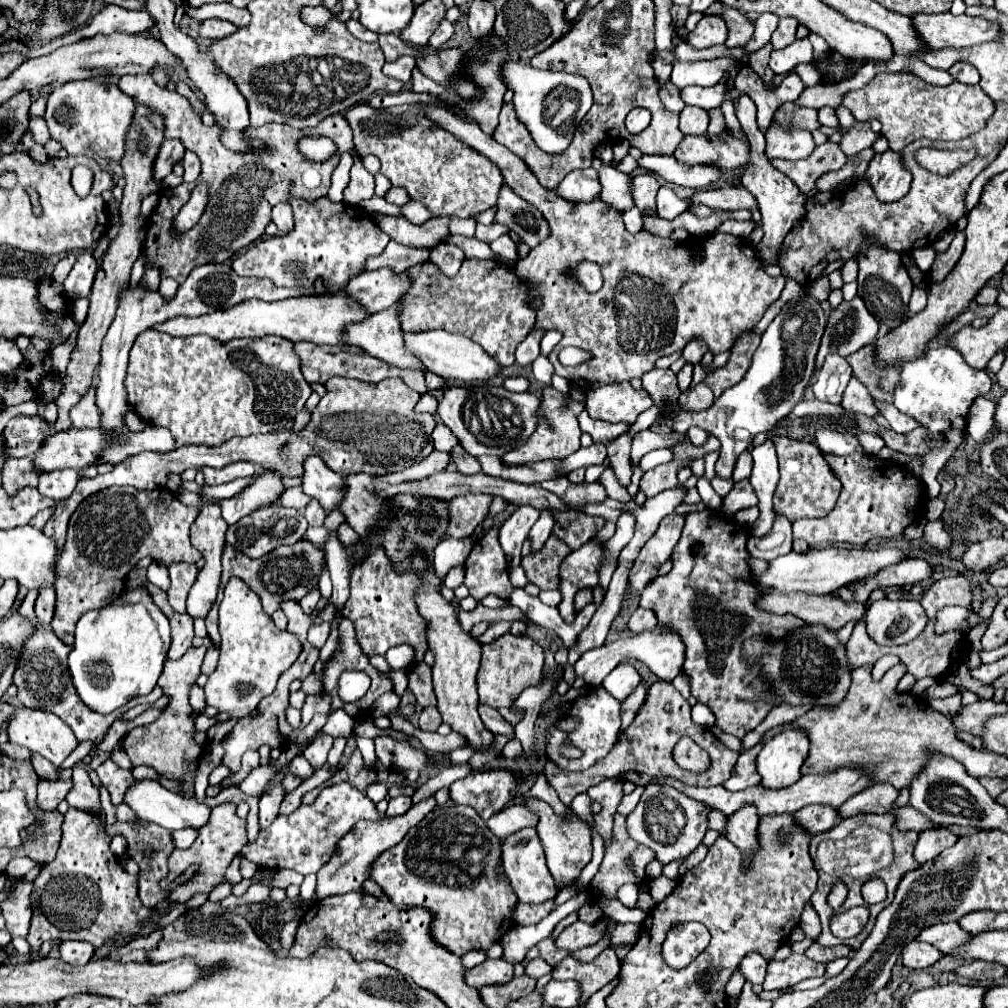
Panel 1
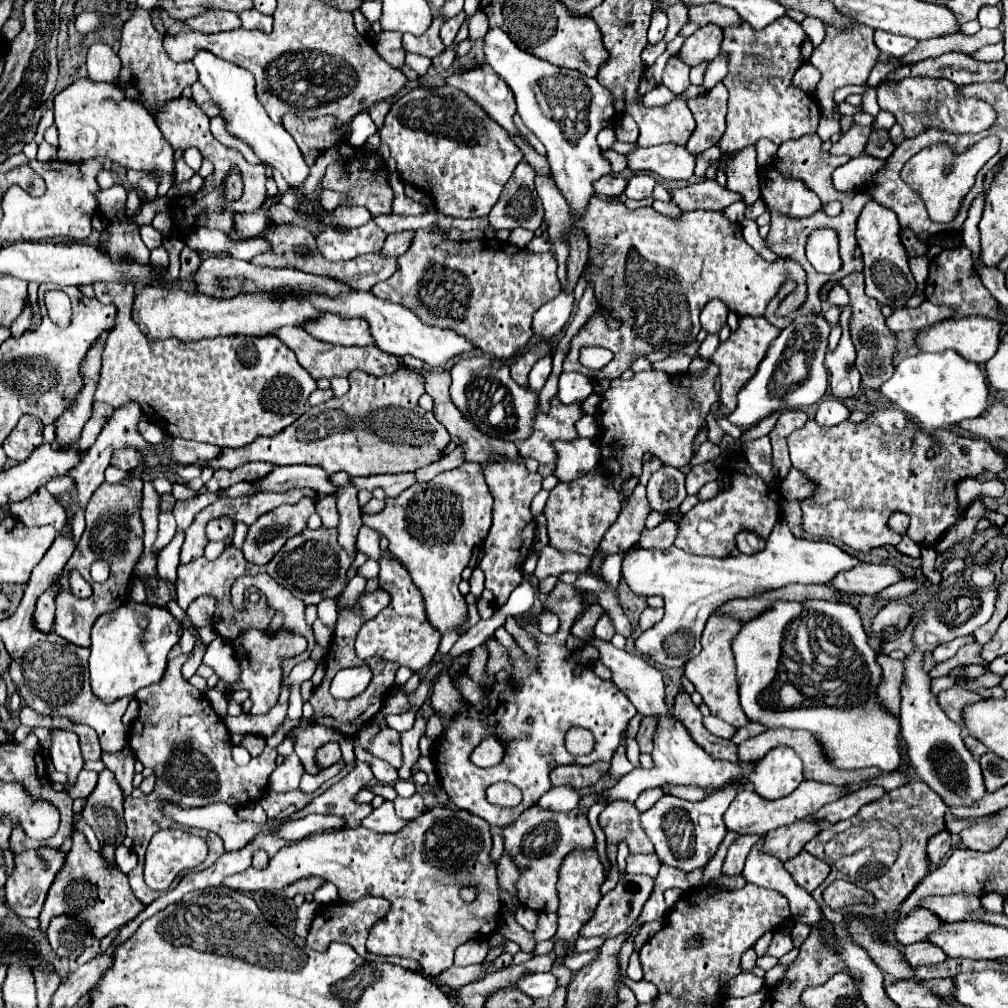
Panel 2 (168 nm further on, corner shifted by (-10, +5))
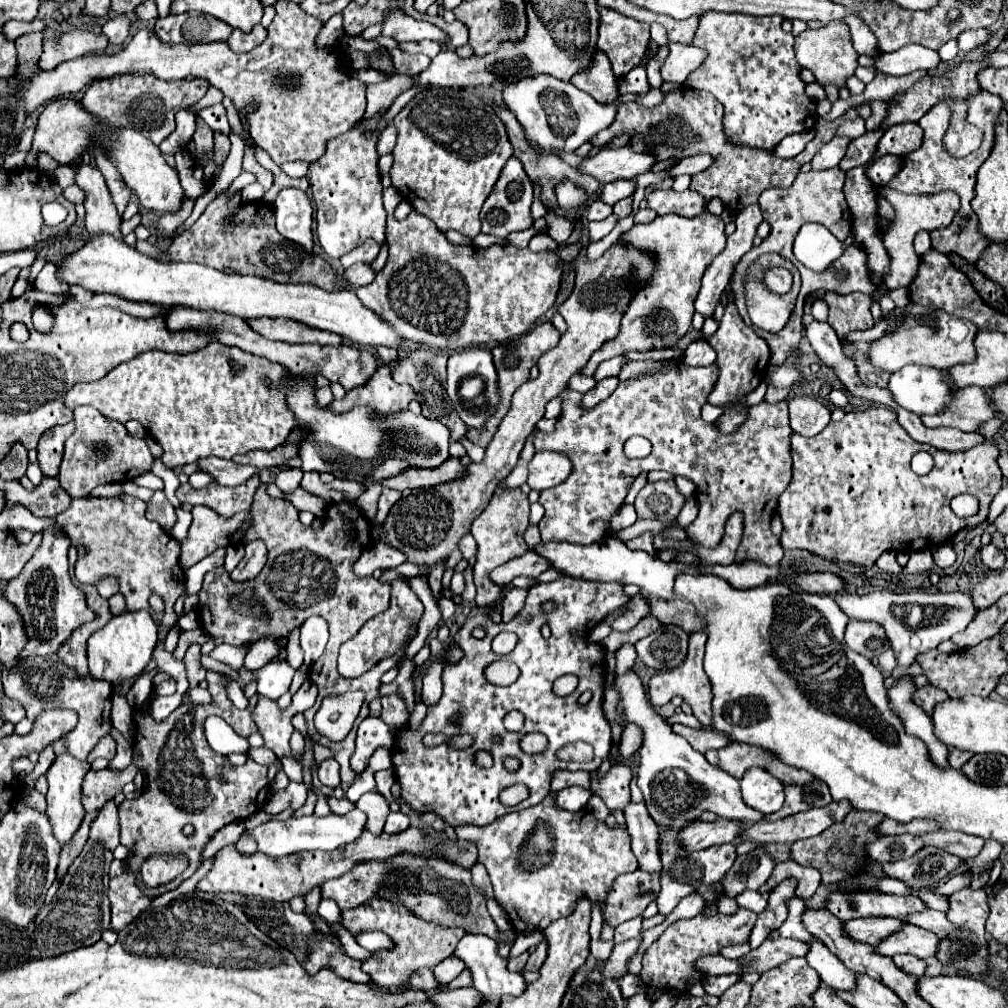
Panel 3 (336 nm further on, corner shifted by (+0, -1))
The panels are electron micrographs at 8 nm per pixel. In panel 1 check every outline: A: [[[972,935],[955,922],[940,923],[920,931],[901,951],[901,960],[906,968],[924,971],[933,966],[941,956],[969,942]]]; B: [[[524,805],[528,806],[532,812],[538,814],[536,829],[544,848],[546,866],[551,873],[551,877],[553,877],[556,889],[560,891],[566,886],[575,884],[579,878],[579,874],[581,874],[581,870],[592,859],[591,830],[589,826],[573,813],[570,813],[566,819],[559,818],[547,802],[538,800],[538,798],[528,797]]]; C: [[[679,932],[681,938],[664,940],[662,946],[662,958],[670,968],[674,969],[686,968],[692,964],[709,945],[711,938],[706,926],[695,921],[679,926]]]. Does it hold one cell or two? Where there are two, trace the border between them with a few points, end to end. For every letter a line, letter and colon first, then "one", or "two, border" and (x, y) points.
A: two, border (913, 939), (930, 943), (943, 955)
B: one
C: one

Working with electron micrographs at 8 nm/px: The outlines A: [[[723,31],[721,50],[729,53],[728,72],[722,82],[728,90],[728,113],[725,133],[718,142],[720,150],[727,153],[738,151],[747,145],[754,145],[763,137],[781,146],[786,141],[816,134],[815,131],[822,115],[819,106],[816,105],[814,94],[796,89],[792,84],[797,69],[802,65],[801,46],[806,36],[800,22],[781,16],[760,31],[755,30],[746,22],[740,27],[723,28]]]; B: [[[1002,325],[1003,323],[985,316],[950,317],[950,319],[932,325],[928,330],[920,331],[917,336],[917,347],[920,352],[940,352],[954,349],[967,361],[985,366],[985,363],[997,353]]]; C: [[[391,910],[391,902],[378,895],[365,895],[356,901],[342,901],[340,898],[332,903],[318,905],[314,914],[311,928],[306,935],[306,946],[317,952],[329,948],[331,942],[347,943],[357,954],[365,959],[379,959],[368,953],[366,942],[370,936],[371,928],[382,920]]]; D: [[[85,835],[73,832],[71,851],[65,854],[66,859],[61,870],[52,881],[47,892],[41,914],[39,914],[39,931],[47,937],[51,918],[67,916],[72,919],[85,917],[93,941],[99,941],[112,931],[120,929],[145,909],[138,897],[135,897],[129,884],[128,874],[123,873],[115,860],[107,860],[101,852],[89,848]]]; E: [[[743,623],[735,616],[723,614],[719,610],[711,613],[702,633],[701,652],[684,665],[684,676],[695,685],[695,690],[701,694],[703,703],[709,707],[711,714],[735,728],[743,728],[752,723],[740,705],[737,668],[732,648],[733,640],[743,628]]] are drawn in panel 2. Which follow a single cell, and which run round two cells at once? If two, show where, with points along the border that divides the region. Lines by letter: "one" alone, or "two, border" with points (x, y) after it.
A: one
B: one
C: one
D: one
E: one

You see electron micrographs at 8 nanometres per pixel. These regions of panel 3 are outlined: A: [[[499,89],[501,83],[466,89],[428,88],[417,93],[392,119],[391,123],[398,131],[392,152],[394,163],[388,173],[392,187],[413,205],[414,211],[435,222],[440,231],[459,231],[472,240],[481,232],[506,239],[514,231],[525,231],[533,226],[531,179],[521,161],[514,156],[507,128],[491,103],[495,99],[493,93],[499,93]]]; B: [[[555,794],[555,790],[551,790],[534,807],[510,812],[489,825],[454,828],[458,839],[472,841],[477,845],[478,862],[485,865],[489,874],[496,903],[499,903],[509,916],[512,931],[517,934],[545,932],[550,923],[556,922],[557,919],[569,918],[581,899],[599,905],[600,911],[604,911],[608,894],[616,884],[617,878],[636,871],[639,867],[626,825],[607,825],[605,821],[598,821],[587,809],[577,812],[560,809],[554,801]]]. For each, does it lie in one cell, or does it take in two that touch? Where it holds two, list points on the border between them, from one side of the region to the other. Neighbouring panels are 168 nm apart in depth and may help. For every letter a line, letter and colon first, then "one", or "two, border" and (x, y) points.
A: two, border (513, 156), (503, 164), (489, 194), (481, 204), (479, 220), (482, 231)
B: one

